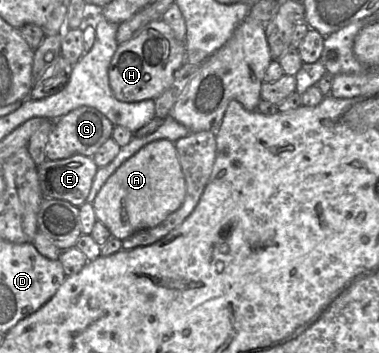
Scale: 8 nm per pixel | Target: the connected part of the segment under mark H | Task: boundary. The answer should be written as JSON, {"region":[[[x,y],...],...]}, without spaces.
{"region":[[[163,19],[154,20],[136,37],[118,45],[109,65],[109,85],[114,96],[122,102],[155,100],[170,87],[175,72],[185,62],[185,44],[175,38],[173,30]]]}

